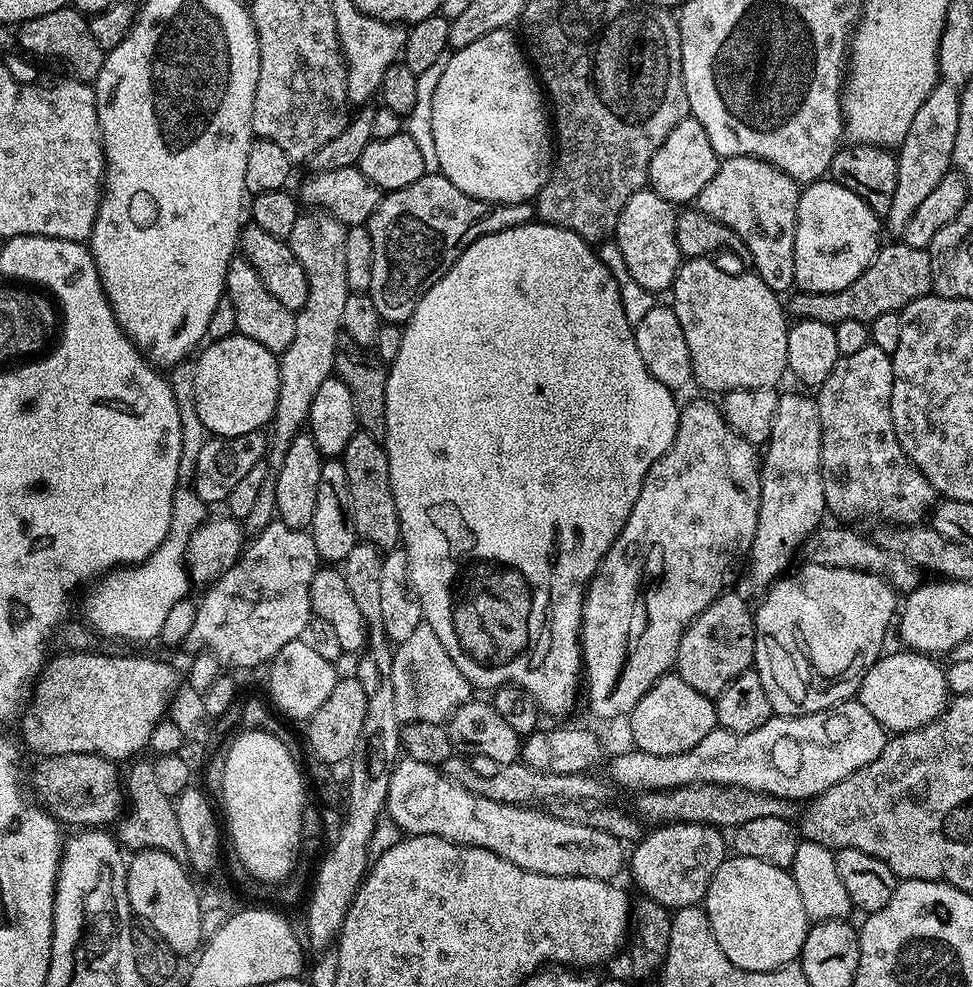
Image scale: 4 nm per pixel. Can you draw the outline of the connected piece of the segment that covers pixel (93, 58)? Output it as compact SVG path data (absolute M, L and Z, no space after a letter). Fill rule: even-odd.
M69 6L62 10L53 10L51 14L42 14L42 18L30 18L15 29L15 39L32 56L45 56L48 60L57 60L69 68L73 77L85 82L95 82L104 65L106 55L101 41L96 40L92 28L87 24L85 13L77 12Z

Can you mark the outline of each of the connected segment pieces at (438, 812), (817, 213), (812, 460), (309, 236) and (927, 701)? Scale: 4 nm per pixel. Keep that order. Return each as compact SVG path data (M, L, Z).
M404 758L392 769L388 787L387 815L392 815L391 823L401 833L409 836L440 836L452 844L466 844L470 848L488 849L516 866L532 873L550 874L554 877L594 877L599 880L612 880L625 867L626 850L623 841L614 838L608 831L596 827L582 826L558 819L552 813L523 805L504 804L482 798L461 784L455 784L443 775L439 767L423 764L411 758Z
M831 178L811 181L801 191L798 202L798 226L794 234L794 278L795 287L802 292L837 292L850 282L857 280L870 266L870 262L882 247L880 240L881 217L875 216L858 198L858 194L850 194L846 186L837 184Z
M788 392L780 396L778 410L774 414L774 426L762 452L758 526L746 568L748 564L753 582L763 586L772 585L793 567L792 559L797 559L804 539L815 528L821 527L825 519L823 516L826 516L824 483L820 473L822 430L818 406L811 395L800 392Z
M304 210L294 222L294 230L290 230L287 242L292 252L298 258L302 270L306 274L308 283L308 297L300 311L295 313L294 342L279 357L280 385L278 386L278 402L276 412L272 416L270 425L270 460L273 465L280 465L290 442L307 425L310 402L314 402L314 394L326 382L328 376L333 375L336 366L336 342L341 335L342 310L346 307L349 296L346 282L346 234L348 228L336 216L323 210Z
M911 650L889 651L881 655L862 678L858 699L885 730L892 734L925 728L937 720L950 703L945 669L935 664L931 655Z

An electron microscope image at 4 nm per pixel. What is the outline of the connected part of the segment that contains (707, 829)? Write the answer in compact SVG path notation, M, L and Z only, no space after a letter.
M668 822L655 828L658 829L651 829L643 840L633 847L635 850L633 854L631 851L628 858L628 870L631 870L637 886L643 891L641 893L669 910L700 904L708 892L718 866L728 856L728 842L723 831L715 825L682 822Z

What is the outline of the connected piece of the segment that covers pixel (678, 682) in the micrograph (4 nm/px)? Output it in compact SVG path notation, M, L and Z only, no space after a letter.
M675 674L663 676L634 706L634 710L627 717L626 723L632 731L632 740L637 749L650 754L682 754L706 734L717 728L716 706L711 696L703 696L694 686L682 682L682 678Z

